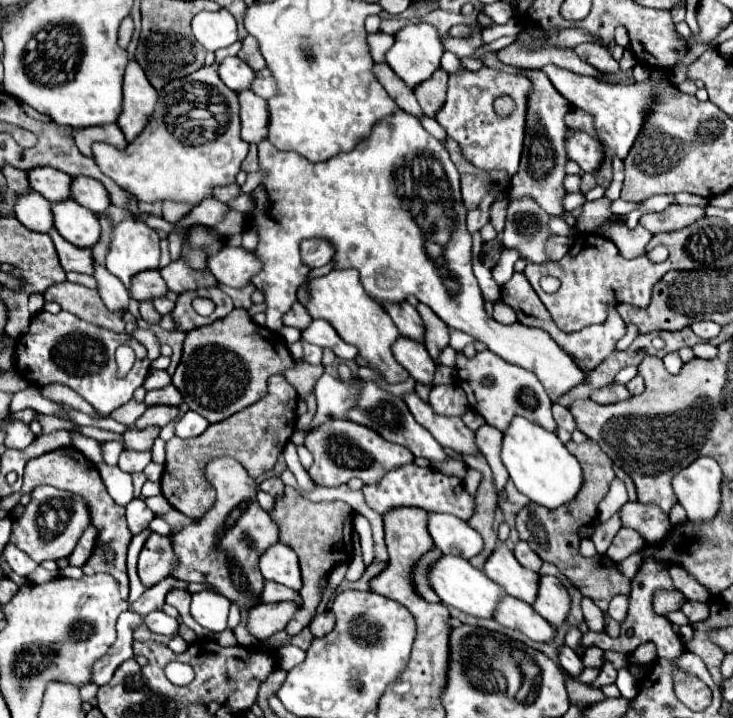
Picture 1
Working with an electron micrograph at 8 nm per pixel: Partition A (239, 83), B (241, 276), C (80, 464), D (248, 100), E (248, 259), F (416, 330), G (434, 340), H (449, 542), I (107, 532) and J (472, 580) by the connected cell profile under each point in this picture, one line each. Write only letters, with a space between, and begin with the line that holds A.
A
B E
C I
D
F
G
H
J

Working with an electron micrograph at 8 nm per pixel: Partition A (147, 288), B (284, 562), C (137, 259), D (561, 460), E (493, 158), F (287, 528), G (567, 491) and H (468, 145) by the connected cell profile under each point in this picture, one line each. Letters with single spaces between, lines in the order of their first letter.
A
B
C
D G
E H
F

